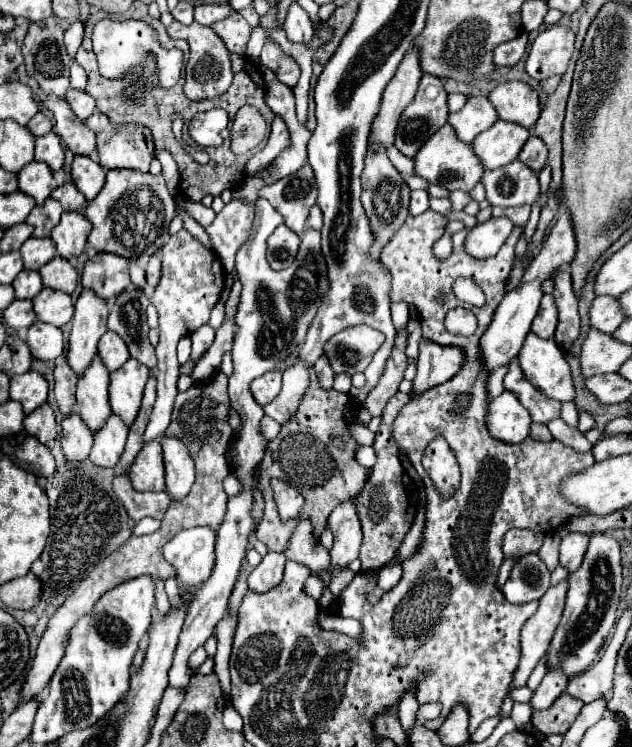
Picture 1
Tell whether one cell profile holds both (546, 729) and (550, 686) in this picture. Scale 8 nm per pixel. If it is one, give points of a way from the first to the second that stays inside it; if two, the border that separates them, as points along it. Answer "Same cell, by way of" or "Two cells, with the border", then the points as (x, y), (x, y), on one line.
Two cells, with the border (532, 712), (542, 711), (543, 709), (551, 707), (551, 705), (553, 705), (553, 703), (557, 700), (557, 697), (560, 697), (561, 693), (566, 692)

